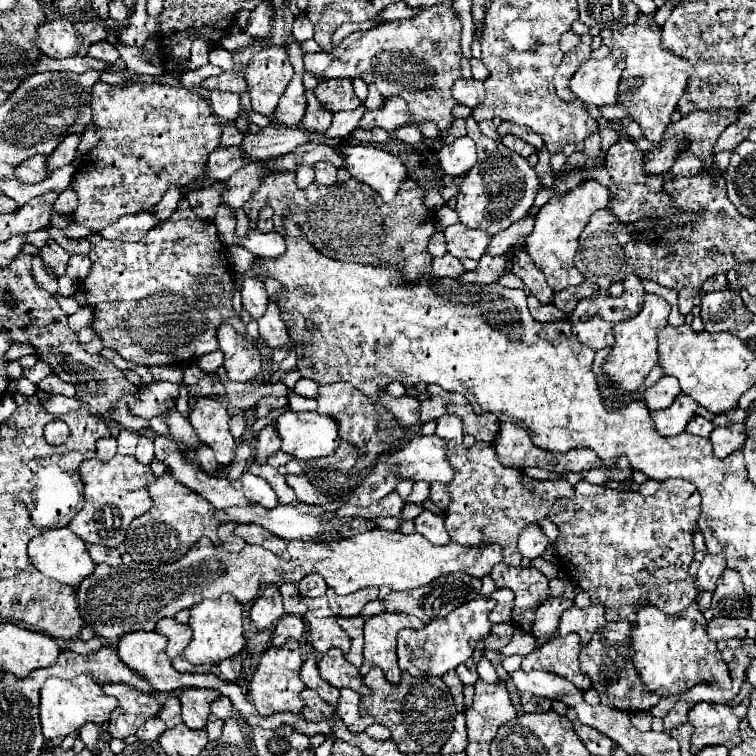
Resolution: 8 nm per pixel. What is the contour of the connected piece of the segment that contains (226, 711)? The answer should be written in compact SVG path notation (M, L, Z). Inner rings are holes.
M223 695L217 701L211 703L211 713L217 715L219 719L229 719L231 717L231 711L233 711L231 701L227 697L223 697Z

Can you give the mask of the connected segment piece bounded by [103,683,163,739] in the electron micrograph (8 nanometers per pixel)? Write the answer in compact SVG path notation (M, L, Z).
M107 683L103 685L103 693L117 697L119 707L111 713L107 723L107 731L115 739L125 739L135 735L135 731L151 717L159 715L163 703L159 703L151 693L137 691L123 683Z

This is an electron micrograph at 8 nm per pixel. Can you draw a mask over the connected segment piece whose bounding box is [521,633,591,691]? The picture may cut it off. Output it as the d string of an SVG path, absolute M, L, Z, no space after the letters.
M575 633L565 637L555 637L527 655L521 663L523 671L539 669L555 673L567 681L571 681L577 689L587 691L591 687L591 679L579 671L579 651L581 641Z

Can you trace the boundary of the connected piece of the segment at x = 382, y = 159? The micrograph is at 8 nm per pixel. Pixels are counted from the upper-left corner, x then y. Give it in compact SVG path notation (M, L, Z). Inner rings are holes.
M337 145L347 161L345 169L375 189L383 201L391 201L397 195L397 189L403 179L407 179L407 171L401 161L377 147L371 145Z

